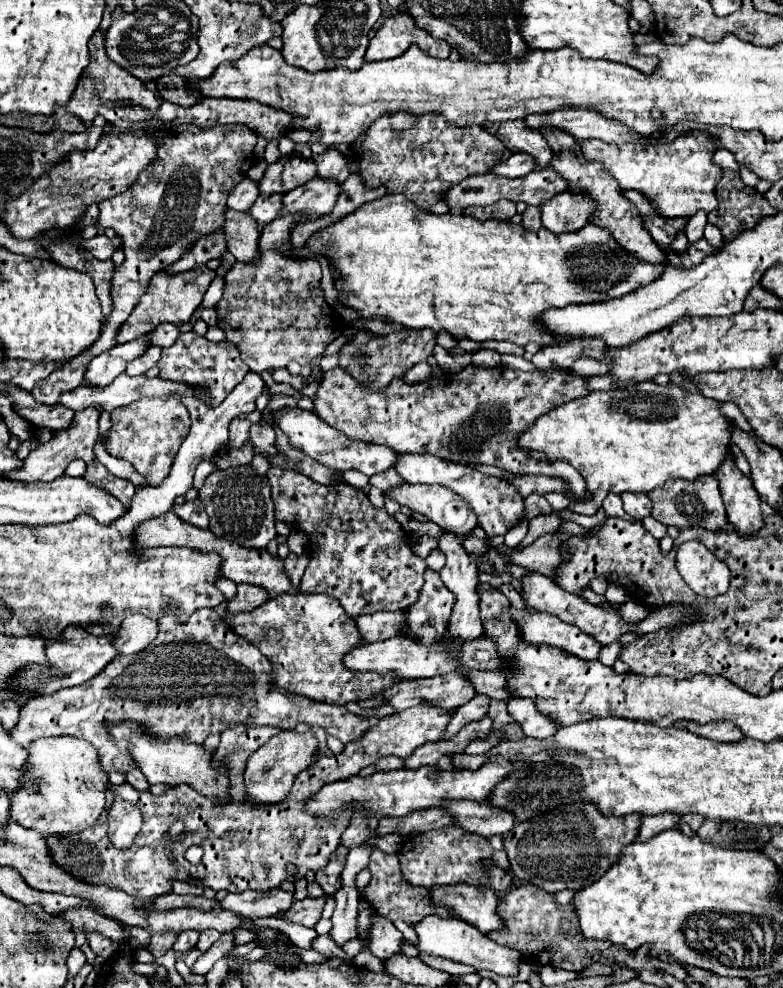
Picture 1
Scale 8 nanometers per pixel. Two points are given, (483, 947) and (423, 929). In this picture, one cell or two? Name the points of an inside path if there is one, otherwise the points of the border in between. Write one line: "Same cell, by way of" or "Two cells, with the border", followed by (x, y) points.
Same cell, by way of (453, 940)

